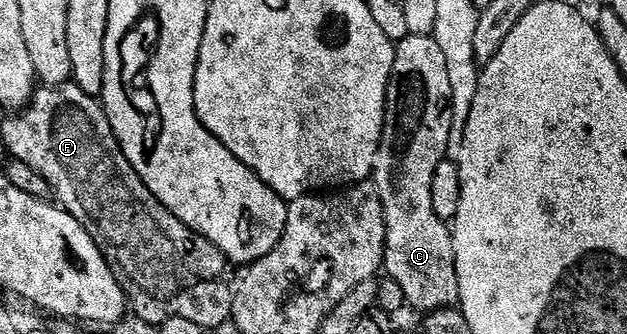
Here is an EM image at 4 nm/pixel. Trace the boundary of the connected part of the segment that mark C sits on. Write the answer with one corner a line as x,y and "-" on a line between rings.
408,36
396,46
395,65
386,92
386,122
374,160
372,184
380,195
386,220
385,276
400,285
410,309
419,309
422,315
429,315
438,309
458,305
454,235
451,226
447,222
445,225
434,210
434,176
442,161
447,160
448,135
452,131
452,83
448,83
448,63
444,63
444,51
440,51
440,43
436,43
433,36

